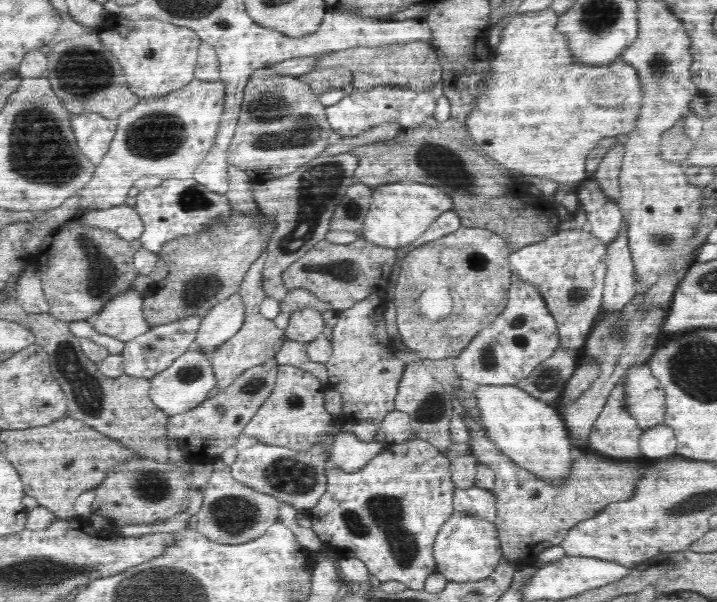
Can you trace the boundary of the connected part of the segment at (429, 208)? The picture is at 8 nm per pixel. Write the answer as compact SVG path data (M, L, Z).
M410 178L380 185L372 193L371 204L362 226L362 238L376 245L397 249L420 238L441 214L452 210L450 195L436 186L411 182Z

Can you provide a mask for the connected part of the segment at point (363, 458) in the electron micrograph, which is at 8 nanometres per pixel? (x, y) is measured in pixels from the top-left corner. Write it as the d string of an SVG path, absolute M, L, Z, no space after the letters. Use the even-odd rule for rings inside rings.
M338 432L329 452L330 465L345 471L360 470L372 458L378 456L388 442L362 442L352 432Z

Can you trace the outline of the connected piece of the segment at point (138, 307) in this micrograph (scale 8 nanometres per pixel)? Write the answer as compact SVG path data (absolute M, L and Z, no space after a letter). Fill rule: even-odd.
M129 289L112 298L92 319L94 329L124 343L148 332L150 323L142 309L145 292Z

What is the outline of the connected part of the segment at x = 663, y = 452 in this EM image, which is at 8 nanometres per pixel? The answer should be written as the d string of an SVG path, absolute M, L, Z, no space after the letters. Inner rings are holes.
M666 425L646 429L643 431L639 443L642 456L651 459L675 456L677 449L674 429Z

